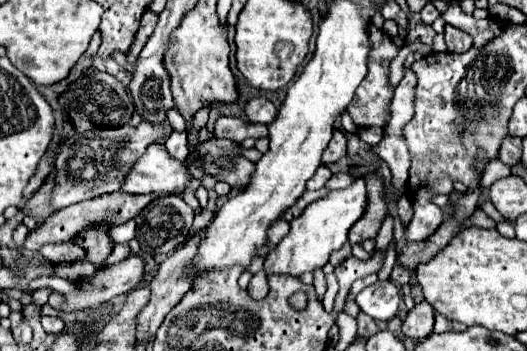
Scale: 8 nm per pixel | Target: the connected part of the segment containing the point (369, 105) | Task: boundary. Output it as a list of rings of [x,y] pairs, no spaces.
[[[373,24],[367,26],[367,34],[369,34],[369,42],[371,42],[371,52],[369,52],[369,72],[367,76],[363,78],[363,82],[359,84],[349,108],[345,108],[345,112],[349,112],[353,124],[357,128],[371,128],[371,126],[379,126],[383,128],[389,118],[391,118],[391,110],[389,110],[389,104],[391,104],[391,98],[393,98],[393,88],[389,86],[389,64],[391,60],[397,56],[399,48],[395,46],[393,38],[381,30],[381,28],[375,28]]]

